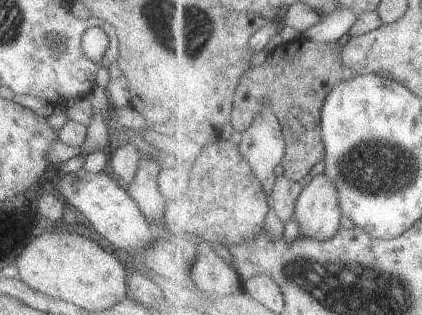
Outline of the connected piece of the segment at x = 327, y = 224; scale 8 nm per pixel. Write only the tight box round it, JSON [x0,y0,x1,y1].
[294,175,344,241]

